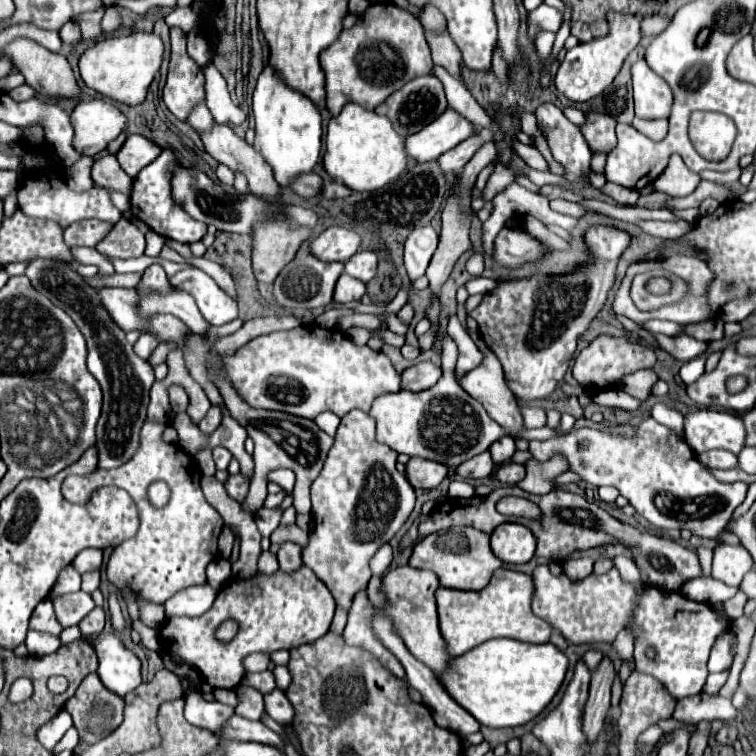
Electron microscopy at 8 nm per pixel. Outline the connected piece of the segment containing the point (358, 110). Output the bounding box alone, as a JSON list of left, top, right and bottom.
[323,103,407,191]

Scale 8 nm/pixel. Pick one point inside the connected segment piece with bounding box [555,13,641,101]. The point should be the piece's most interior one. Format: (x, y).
(588, 69)

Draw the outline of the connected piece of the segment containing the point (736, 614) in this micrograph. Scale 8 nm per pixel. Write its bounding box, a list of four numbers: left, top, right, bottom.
[723,591,747,619]

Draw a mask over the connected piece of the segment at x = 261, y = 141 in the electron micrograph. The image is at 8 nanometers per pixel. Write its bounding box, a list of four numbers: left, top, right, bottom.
[253,65,321,187]

